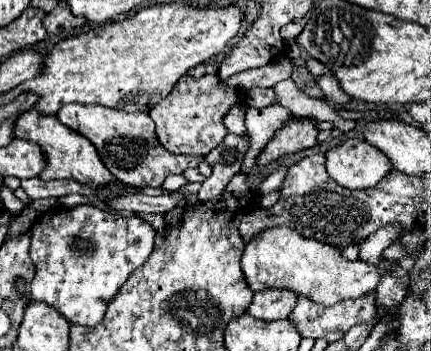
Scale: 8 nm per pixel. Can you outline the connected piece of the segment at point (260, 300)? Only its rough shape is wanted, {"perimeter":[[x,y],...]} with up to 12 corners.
{"perimeter":[[261,290],[247,312],[263,320],[287,318],[293,290]]}

